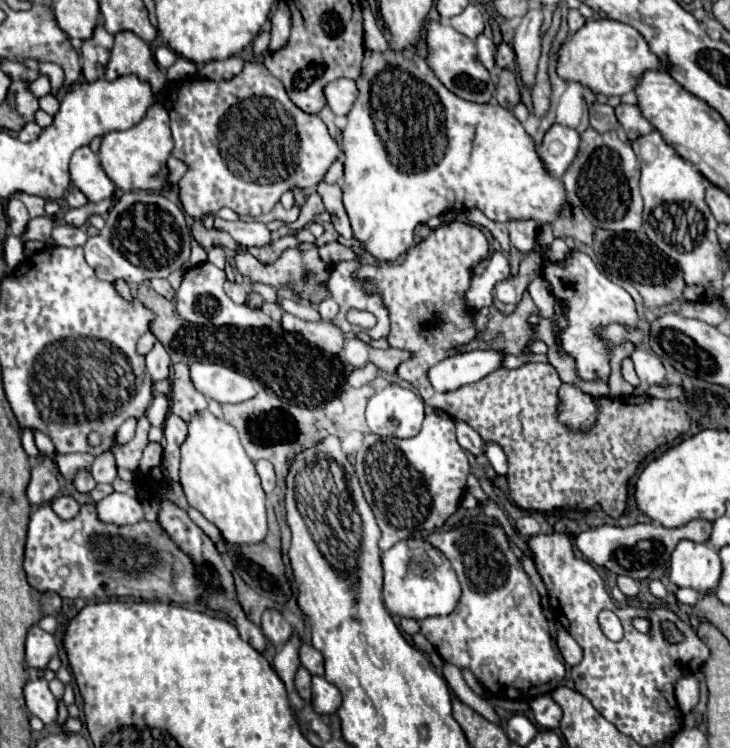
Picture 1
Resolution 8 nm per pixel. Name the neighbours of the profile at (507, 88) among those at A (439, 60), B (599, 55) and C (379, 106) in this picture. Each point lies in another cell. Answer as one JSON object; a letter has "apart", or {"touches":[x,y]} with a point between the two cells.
{"A":{"touches":[494,88]},"B":"apart","C":{"touches":[501,105]}}

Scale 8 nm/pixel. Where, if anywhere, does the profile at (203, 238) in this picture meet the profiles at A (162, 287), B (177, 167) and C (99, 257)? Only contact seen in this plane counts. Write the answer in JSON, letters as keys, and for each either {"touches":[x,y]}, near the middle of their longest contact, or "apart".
{"A":"apart","B":"apart","C":{"touches":[191,232]}}

